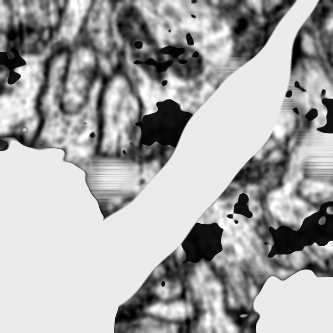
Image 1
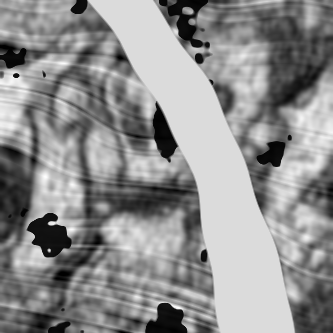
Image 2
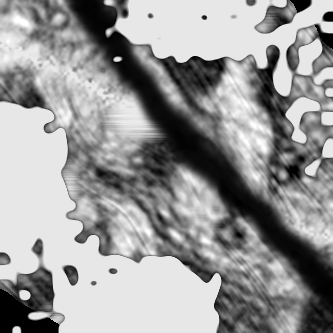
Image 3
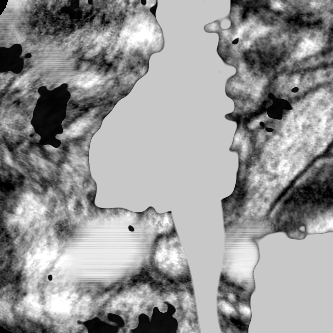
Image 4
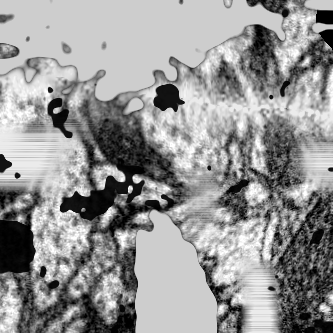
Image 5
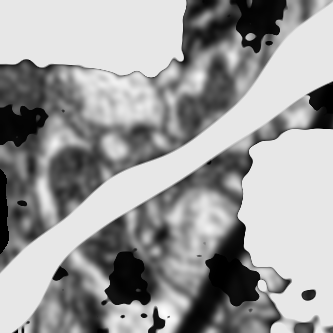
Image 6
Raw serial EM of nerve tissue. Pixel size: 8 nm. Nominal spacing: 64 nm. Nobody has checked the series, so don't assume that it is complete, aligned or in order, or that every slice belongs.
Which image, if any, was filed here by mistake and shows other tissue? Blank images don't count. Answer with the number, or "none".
none

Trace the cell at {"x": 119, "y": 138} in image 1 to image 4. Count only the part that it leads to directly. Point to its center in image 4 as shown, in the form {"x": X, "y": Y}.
{"x": 159, "y": 219}

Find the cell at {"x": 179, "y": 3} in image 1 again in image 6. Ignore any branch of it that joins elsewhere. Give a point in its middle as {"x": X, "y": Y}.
{"x": 212, "y": 235}

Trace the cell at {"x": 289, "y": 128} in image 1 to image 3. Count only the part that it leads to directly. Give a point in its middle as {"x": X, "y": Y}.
{"x": 176, "y": 233}

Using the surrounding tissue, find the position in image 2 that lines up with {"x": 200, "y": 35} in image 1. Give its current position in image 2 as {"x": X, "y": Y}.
{"x": 237, "y": 67}

